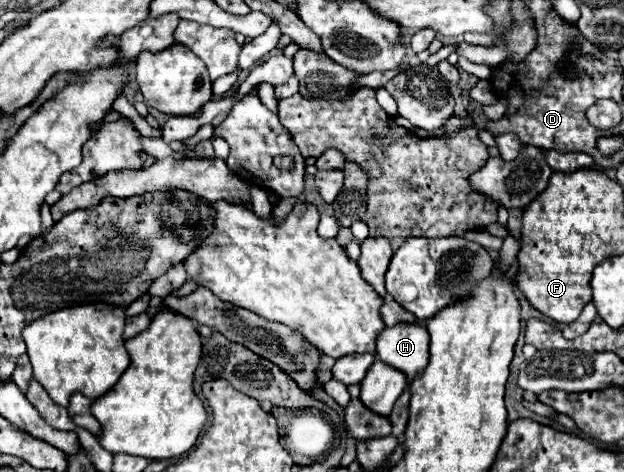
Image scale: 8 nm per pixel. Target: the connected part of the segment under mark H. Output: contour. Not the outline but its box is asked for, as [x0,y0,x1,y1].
[376,323,430,381]

